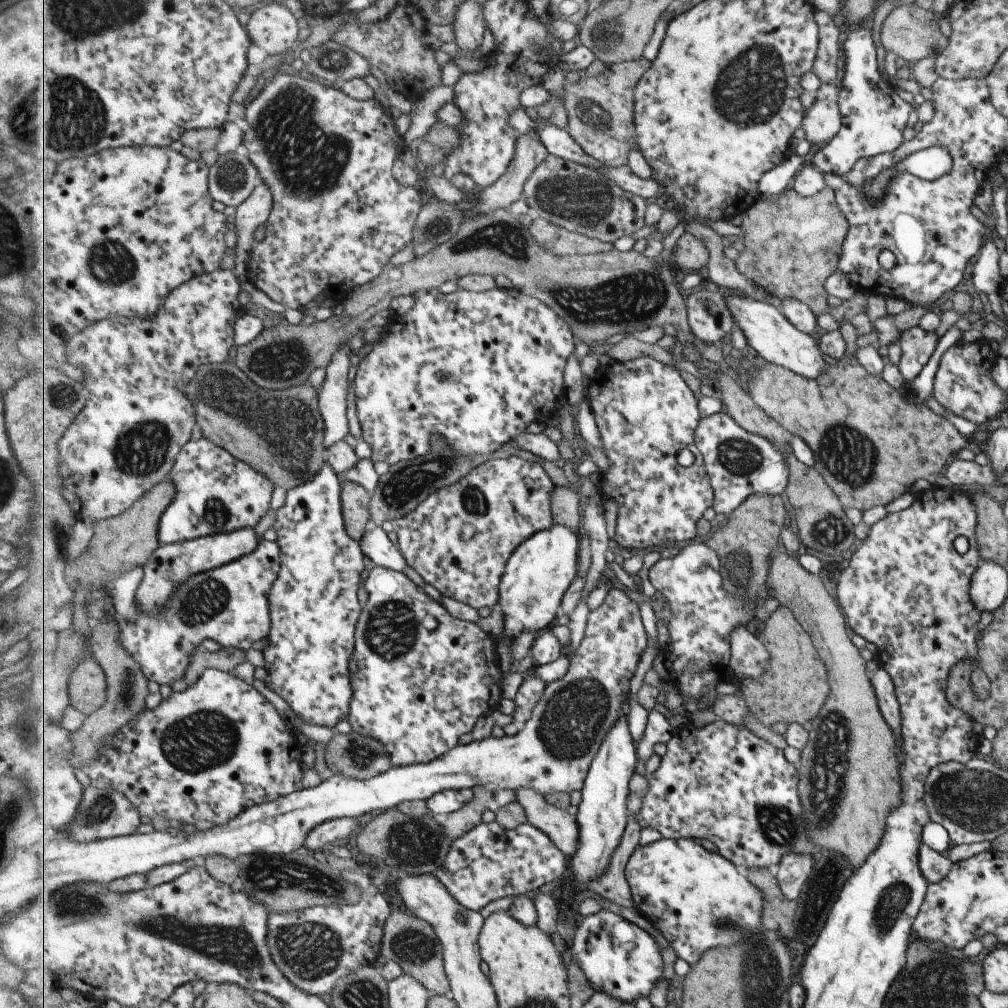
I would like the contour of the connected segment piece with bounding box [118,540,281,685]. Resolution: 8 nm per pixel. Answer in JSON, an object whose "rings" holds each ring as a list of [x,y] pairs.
{"rings":[[[262,540],[251,554],[185,580],[159,618],[141,612],[139,606],[137,620],[126,622],[118,616],[121,644],[139,662],[148,680],[158,685],[183,679],[193,652],[207,638],[221,647],[249,650],[257,640],[271,634],[270,596],[280,570],[280,544]]]}

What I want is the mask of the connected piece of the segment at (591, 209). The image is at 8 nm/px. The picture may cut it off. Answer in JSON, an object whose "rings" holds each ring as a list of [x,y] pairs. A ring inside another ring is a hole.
{"rings":[[[551,153],[525,183],[524,195],[535,217],[545,218],[557,226],[605,243],[613,243],[621,236],[641,230],[645,226],[645,212],[650,201],[621,188],[597,168],[589,168]]]}

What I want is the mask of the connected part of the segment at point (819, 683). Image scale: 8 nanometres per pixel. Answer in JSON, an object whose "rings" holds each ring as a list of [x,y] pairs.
{"rings":[[[781,606],[765,622],[759,638],[769,651],[771,668],[759,680],[739,679],[739,689],[749,712],[766,727],[777,722],[807,725],[807,720],[819,712],[827,696],[827,669],[816,651],[815,643],[793,612]]]}

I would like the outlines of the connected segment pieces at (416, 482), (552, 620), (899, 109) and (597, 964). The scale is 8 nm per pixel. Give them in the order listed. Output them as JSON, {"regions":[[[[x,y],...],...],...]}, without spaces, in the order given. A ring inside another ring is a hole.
{"regions":[[[[433,434],[431,436],[431,450],[429,450],[429,454],[425,454],[425,456],[419,456],[419,458],[415,458],[415,460],[405,460],[398,462],[397,464],[390,465],[388,471],[380,475],[380,482],[379,486],[374,490],[373,494],[371,495],[372,505],[370,507],[371,512],[371,523],[373,526],[379,526],[383,524],[385,521],[393,522],[397,520],[397,518],[403,518],[403,516],[407,516],[410,512],[413,512],[423,500],[427,500],[433,492],[437,492],[439,488],[449,487],[453,484],[456,484],[459,480],[463,480],[469,472],[473,472],[473,468],[477,468],[485,464],[488,460],[491,459],[505,459],[509,458],[511,455],[519,456],[519,458],[523,458],[528,462],[538,461],[541,463],[541,466],[545,468],[545,472],[549,474],[549,478],[553,480],[553,484],[557,487],[564,486],[564,487],[571,487],[572,489],[577,490],[580,485],[580,482],[585,479],[580,477],[579,484],[573,484],[566,475],[564,475],[563,468],[559,468],[555,465],[554,462],[547,460],[545,458],[541,458],[538,455],[529,452],[528,450],[521,450],[516,445],[510,444],[507,442],[505,446],[501,446],[499,450],[495,450],[493,454],[477,454],[475,456],[465,456],[465,454],[461,454],[458,450],[453,450],[451,446],[449,446],[449,442],[443,438],[443,436],[437,436],[437,434]]],[[[555,523],[517,548],[500,584],[499,604],[504,615],[505,638],[514,640],[521,633],[535,635],[539,630],[550,630],[556,623],[563,597],[577,576],[579,544],[581,540],[571,528]]],[[[863,22],[853,28],[841,48],[845,48],[845,72],[837,95],[841,128],[825,145],[814,148],[805,159],[794,154],[793,158],[767,172],[759,182],[762,198],[780,195],[797,176],[802,164],[811,164],[822,174],[841,176],[860,158],[893,151],[903,141],[901,131],[905,127],[907,116],[913,112],[913,106],[899,98],[893,84],[889,85],[889,82],[881,80],[877,72],[875,44],[871,40],[869,23]]],[[[607,909],[578,921],[576,935],[567,955],[575,956],[595,991],[607,992],[611,998],[621,1002],[650,998],[657,982],[665,976],[665,960],[655,938],[637,924]]]]}

